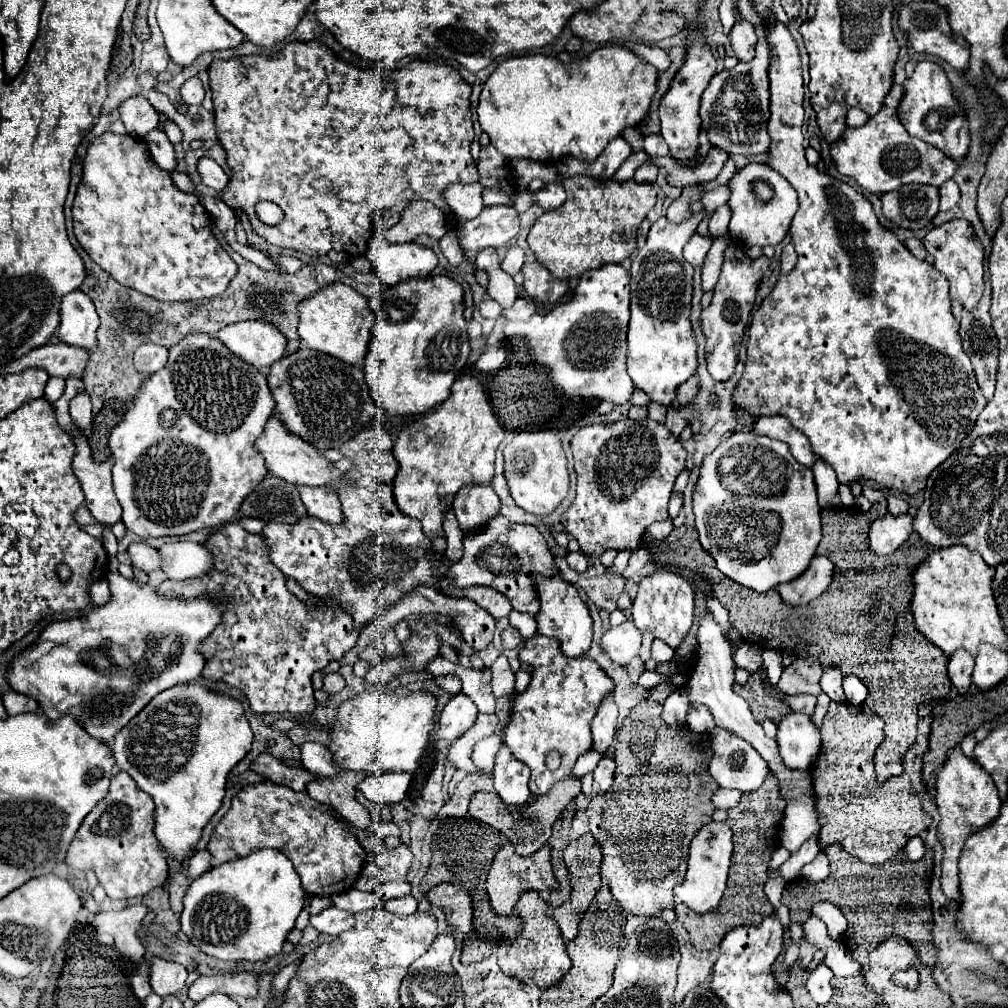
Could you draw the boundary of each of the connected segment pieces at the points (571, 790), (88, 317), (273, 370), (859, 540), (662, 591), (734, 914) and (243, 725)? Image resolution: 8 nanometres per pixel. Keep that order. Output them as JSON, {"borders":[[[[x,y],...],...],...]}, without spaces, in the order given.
{"borders":[[[[560,781],[556,783],[546,795],[538,795],[532,797],[528,801],[528,805],[524,807],[508,807],[500,801],[500,795],[496,791],[478,791],[472,795],[470,805],[468,805],[468,817],[484,823],[496,831],[500,831],[514,847],[520,855],[532,855],[536,849],[540,849],[548,839],[550,839],[550,829],[554,825],[554,821],[558,819],[558,815],[562,813],[562,809],[576,797],[578,791],[578,781]]],[[[80,289],[68,293],[62,299],[60,315],[62,315],[58,327],[60,341],[76,347],[86,347],[86,349],[92,349],[96,345],[98,313],[86,293],[82,293]]],[[[298,349],[278,359],[270,367],[268,387],[276,399],[276,415],[284,421],[288,431],[304,437],[304,441],[322,453],[342,447],[380,413],[376,403],[372,403],[366,375],[360,367],[314,349]]],[[[886,499],[878,501],[872,505],[870,511],[862,513],[858,507],[828,507],[822,511],[822,541],[818,545],[818,553],[828,555],[834,565],[834,583],[814,601],[810,601],[804,607],[792,607],[782,603],[780,593],[776,589],[770,589],[766,593],[756,593],[750,591],[726,575],[716,575],[710,579],[712,583],[712,595],[728,609],[730,621],[734,621],[734,627],[738,629],[742,641],[752,641],[760,645],[762,649],[780,649],[780,651],[794,651],[796,645],[820,645],[824,655],[822,655],[822,667],[826,669],[828,663],[834,663],[844,675],[856,675],[862,679],[862,683],[868,687],[868,699],[864,705],[868,705],[874,713],[878,713],[886,725],[884,733],[886,739],[878,747],[876,753],[890,753],[888,759],[902,757],[914,743],[916,739],[916,721],[918,721],[918,705],[920,703],[930,703],[938,699],[946,699],[952,683],[948,679],[948,655],[940,651],[936,645],[932,645],[922,633],[916,631],[914,627],[914,615],[910,611],[910,601],[912,601],[912,573],[928,555],[934,551],[932,545],[926,545],[916,533],[896,549],[896,553],[890,553],[886,557],[880,557],[870,551],[868,545],[868,529],[870,525],[886,515]]],[[[658,569],[656,573],[644,577],[640,581],[638,595],[632,605],[632,621],[634,625],[644,631],[652,633],[654,637],[666,641],[672,649],[676,649],[682,639],[688,635],[692,623],[694,623],[694,589],[692,583],[678,573]]],[[[772,823],[772,827],[760,827],[760,831],[756,831],[756,835],[764,835],[764,843],[756,843],[756,847],[734,847],[728,887],[726,887],[724,899],[720,901],[720,905],[714,911],[700,915],[684,905],[676,905],[678,921],[688,929],[692,945],[696,949],[714,949],[716,945],[720,945],[720,939],[724,939],[726,931],[732,929],[734,925],[760,923],[764,917],[772,915],[774,907],[768,901],[768,897],[764,895],[764,883],[766,883],[768,861],[770,861],[774,849],[780,845],[778,831],[780,831],[780,823]]],[[[196,683],[174,685],[162,691],[122,731],[118,731],[112,747],[116,765],[132,775],[142,791],[152,795],[156,803],[156,837],[160,839],[168,859],[186,861],[194,853],[204,825],[222,807],[228,773],[250,753],[252,739],[254,733],[244,715],[242,703]]]]}

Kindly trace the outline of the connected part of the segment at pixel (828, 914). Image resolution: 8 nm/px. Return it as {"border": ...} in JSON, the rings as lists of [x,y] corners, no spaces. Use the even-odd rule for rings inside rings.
{"border":[[[818,903],[818,905],[814,905],[812,915],[816,915],[818,919],[822,919],[822,921],[826,923],[828,935],[830,935],[832,939],[840,939],[840,937],[844,935],[844,931],[848,928],[846,917],[844,917],[842,911],[840,911],[836,905],[832,905],[832,903]]]}

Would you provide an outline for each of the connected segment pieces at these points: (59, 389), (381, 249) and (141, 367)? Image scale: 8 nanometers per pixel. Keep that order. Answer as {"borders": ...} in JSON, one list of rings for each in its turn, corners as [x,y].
{"borders":[[[[50,377],[44,389],[44,398],[54,403],[64,393],[65,380],[59,377]]],[[[380,231],[374,232],[374,237],[372,237],[364,256],[371,263],[380,283],[390,285],[390,287],[398,285],[406,279],[412,279],[412,277],[428,277],[430,271],[438,265],[438,257],[432,249],[418,245],[418,243],[402,243],[402,245],[390,243],[390,241],[386,241],[386,237]]],[[[140,345],[134,353],[134,367],[142,375],[156,373],[162,365],[164,359],[168,359],[168,349],[158,347],[158,345]]]]}

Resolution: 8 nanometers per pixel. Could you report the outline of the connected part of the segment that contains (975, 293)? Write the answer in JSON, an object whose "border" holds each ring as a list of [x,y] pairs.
{"border":[[[952,219],[940,227],[932,227],[922,241],[928,253],[934,257],[934,267],[942,271],[950,283],[950,299],[960,301],[964,309],[976,307],[984,291],[984,247],[974,235],[970,223],[964,219]]]}

